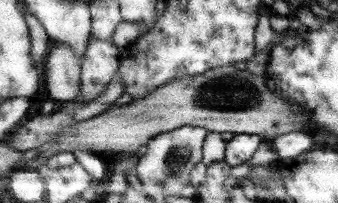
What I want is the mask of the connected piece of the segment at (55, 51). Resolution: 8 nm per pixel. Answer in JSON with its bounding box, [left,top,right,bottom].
[44,43,82,101]

